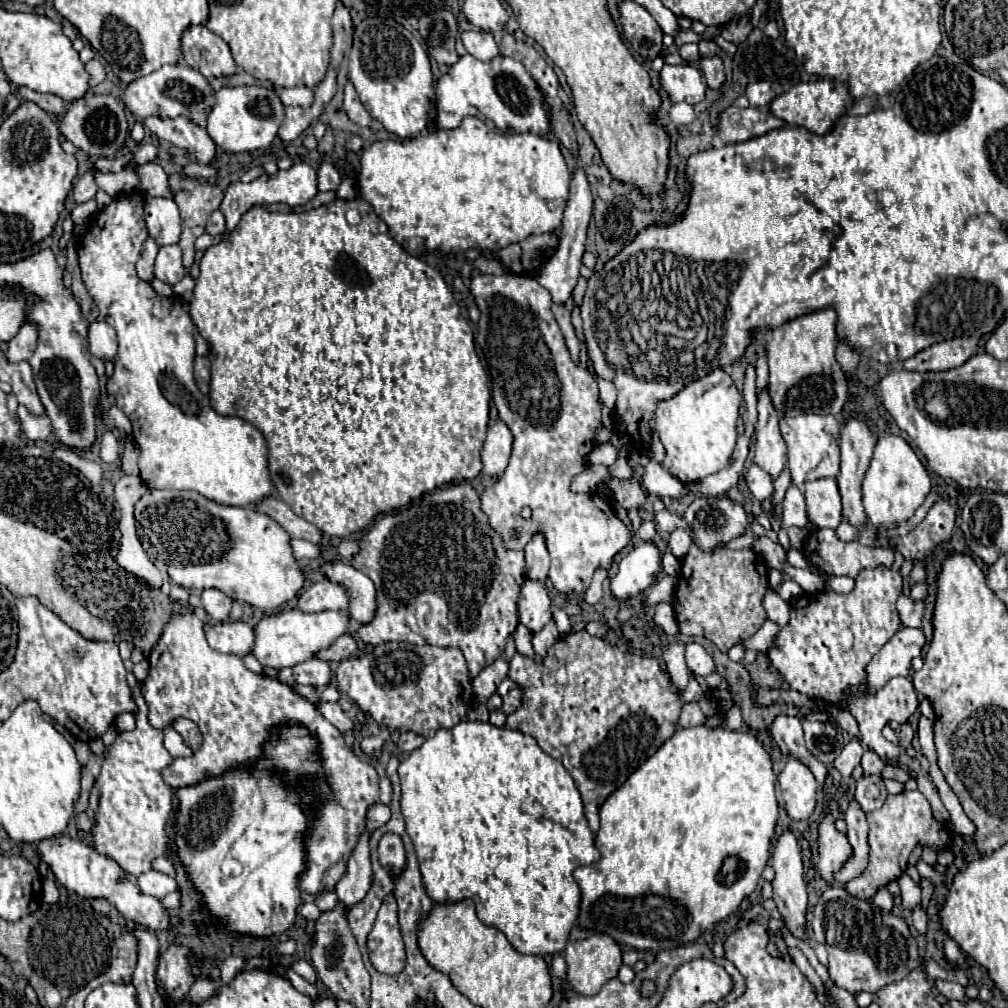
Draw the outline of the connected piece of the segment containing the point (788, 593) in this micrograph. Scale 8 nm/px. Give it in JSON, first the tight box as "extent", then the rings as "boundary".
{"extent":[780,579,802,601],"boundary":[[[786,579],[782,585],[780,585],[780,597],[782,599],[786,599],[786,601],[792,601],[794,597],[798,597],[798,595],[802,595],[802,587],[796,583],[796,581],[792,581],[792,579]]]}

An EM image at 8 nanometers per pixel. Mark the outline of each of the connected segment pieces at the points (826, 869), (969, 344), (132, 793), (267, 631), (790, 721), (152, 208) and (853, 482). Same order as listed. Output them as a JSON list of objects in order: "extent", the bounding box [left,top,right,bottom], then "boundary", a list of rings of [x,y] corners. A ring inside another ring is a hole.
[{"extent":[816,815,852,885],"boundary":[[[826,815],[818,829],[818,863],[816,863],[816,875],[834,885],[836,873],[846,865],[846,861],[852,857],[852,847],[844,835],[840,835],[834,827],[832,815]]]},{"extent":[902,337,978,373],"boundary":[[[958,337],[958,339],[936,343],[920,351],[918,355],[902,361],[902,367],[908,371],[918,371],[918,373],[948,371],[948,369],[964,365],[966,359],[970,359],[976,353],[976,349],[978,349],[976,339]]]},{"extent":[90,673,174,877],"boundary":[[[128,673],[128,683],[138,705],[136,729],[118,733],[108,757],[102,763],[98,777],[100,807],[96,813],[96,825],[90,833],[92,847],[100,855],[118,861],[120,867],[132,877],[140,877],[152,867],[156,857],[170,855],[170,837],[166,825],[170,821],[170,811],[174,811],[174,789],[164,781],[162,771],[172,765],[174,757],[162,745],[164,733],[148,723],[148,707],[134,673]]]},{"extent":[252,609,350,669],"boundary":[[[300,609],[290,611],[278,611],[274,615],[264,617],[256,625],[256,641],[252,655],[264,665],[274,669],[294,667],[310,657],[314,657],[318,651],[328,649],[338,637],[348,633],[350,615],[342,611],[320,611],[320,613],[302,613]]]},{"extent":[770,715,826,789],"boundary":[[[778,715],[772,725],[770,725],[770,735],[782,749],[782,753],[788,753],[802,761],[816,777],[818,787],[824,789],[826,781],[826,765],[820,763],[816,757],[810,755],[810,751],[804,745],[804,735],[802,735],[802,725],[798,717],[788,717],[788,715]]]},{"extent":[144,197,180,247],"boundary":[[[156,197],[147,199],[144,219],[148,235],[156,240],[158,247],[177,244],[180,239],[180,213],[174,199]]]},{"extent":[838,417,876,527],"boundary":[[[848,417],[842,425],[842,437],[840,437],[840,451],[842,451],[842,461],[840,461],[840,475],[838,475],[838,487],[840,487],[840,495],[842,495],[842,505],[844,505],[844,517],[850,525],[854,527],[864,527],[868,523],[864,507],[862,507],[862,499],[860,499],[860,485],[864,479],[864,473],[870,465],[872,459],[872,449],[876,445],[876,437],[870,433],[868,425],[864,423],[864,419],[860,417]]]}]

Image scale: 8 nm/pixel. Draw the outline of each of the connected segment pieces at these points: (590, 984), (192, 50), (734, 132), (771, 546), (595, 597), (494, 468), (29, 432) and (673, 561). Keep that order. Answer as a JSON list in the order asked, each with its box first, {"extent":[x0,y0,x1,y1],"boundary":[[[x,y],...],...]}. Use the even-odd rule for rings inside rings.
[{"extent":[564,927,622,995],"boundary":[[[580,927],[572,929],[570,941],[564,949],[564,959],[568,963],[566,983],[582,995],[598,993],[600,987],[608,983],[610,979],[614,979],[618,975],[618,969],[622,967],[622,951],[620,951],[618,941],[614,941],[614,937],[602,935],[590,929],[580,929]]]},{"extent":[182,25,236,79],"boundary":[[[204,25],[186,29],[186,35],[182,37],[182,55],[184,63],[192,69],[198,69],[206,79],[236,73],[230,47]]]},{"extent":[718,107,786,143],"boundary":[[[728,107],[720,115],[718,125],[720,135],[726,143],[744,143],[780,127],[786,127],[786,121],[774,117],[768,107]],[[734,115],[738,115],[738,121],[734,121]]]},{"extent":[752,537,796,575],"boundary":[[[756,537],[752,549],[758,551],[758,553],[766,559],[766,563],[768,563],[772,569],[778,569],[778,571],[782,571],[782,573],[786,571],[788,575],[796,571],[796,569],[792,569],[792,567],[788,565],[784,547],[778,545],[778,543],[774,543],[770,537]]]},{"extent":[584,569,608,605],"boundary":[[[598,569],[598,571],[596,571],[596,575],[594,575],[594,579],[592,579],[592,585],[588,587],[588,591],[586,591],[586,595],[584,595],[584,601],[586,601],[588,605],[600,603],[600,599],[602,599],[604,573],[608,573],[608,571],[604,571],[604,569]]]},{"extent":[482,421,512,477],"boundary":[[[496,421],[490,429],[488,429],[488,437],[482,445],[482,473],[486,477],[500,477],[508,465],[510,459],[510,451],[512,451],[512,435],[510,429],[502,423]]]},{"extent":[18,405,52,439],"boundary":[[[18,405],[18,417],[20,417],[20,423],[22,423],[22,431],[26,433],[28,439],[46,439],[52,429],[50,429],[50,421],[42,415],[32,415],[24,405]]]},{"extent":[662,551,678,575],"boundary":[[[666,551],[664,555],[662,555],[662,569],[664,569],[664,573],[666,575],[676,575],[678,573],[678,559],[670,553],[670,551]]]}]

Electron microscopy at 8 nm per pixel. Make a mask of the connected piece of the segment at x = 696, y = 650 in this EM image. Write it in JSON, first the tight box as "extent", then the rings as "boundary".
{"extent":[686,643,716,675],"boundary":[[[688,643],[686,645],[686,663],[696,675],[710,675],[710,673],[716,671],[712,657],[698,643]]]}

